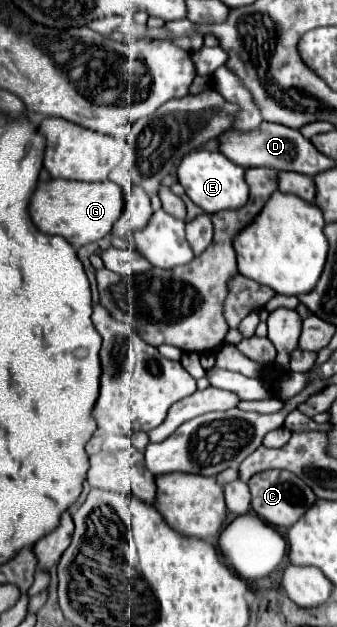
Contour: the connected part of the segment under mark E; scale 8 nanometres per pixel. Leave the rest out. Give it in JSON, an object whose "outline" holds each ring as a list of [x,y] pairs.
{"outline":[[[205,148],[189,152],[177,166],[177,180],[183,186],[185,194],[193,200],[193,204],[197,204],[207,214],[213,214],[219,210],[237,210],[241,206],[245,206],[245,202],[249,198],[245,170],[241,166],[233,164],[221,152],[211,152]]]}

